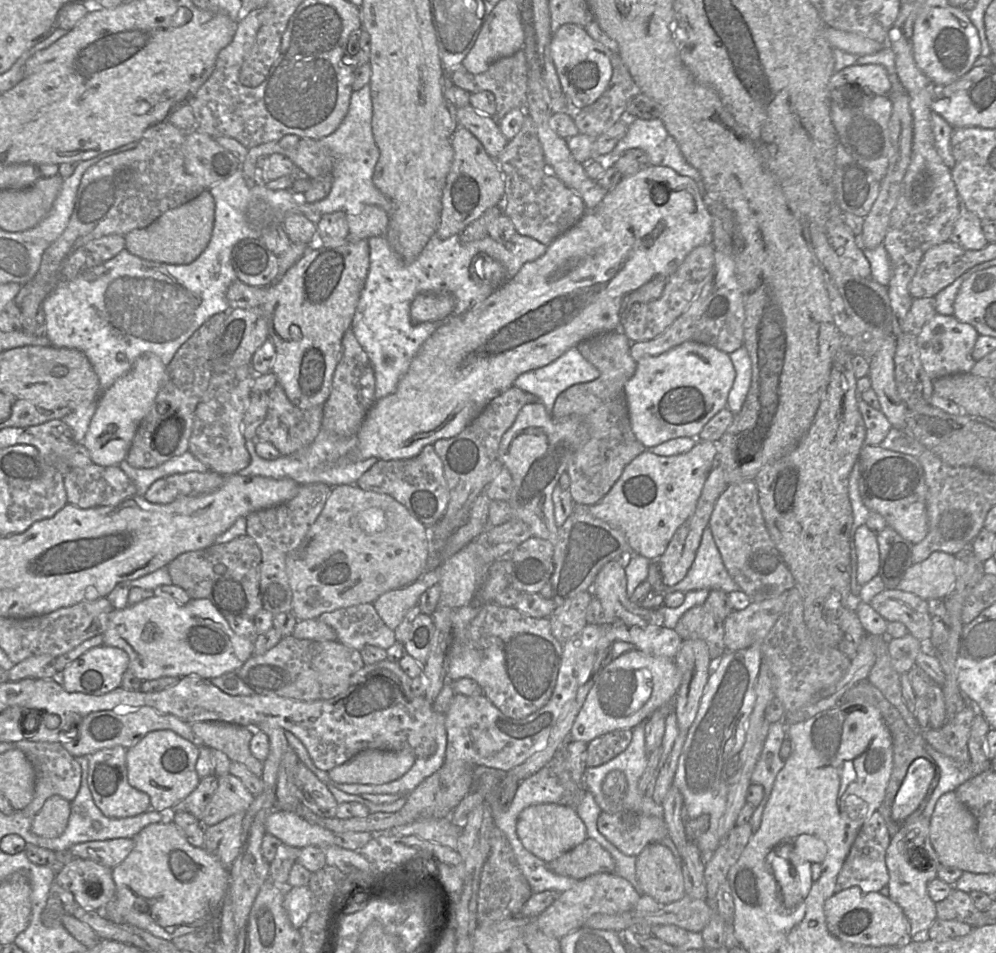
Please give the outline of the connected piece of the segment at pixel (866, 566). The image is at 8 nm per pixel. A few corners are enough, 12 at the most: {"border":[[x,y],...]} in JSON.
{"border":[[863,524],[856,530],[857,582],[879,574],[877,535]]}

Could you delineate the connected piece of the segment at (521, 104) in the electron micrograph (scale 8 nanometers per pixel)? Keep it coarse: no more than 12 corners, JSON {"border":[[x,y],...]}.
{"border":[[523,49],[473,74],[460,65],[451,83],[495,96],[498,122],[527,103],[528,62]]}

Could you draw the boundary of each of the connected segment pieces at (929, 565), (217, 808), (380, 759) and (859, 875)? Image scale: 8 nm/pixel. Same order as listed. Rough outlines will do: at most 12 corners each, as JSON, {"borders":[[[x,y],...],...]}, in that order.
{"borders":[[[935,551],[897,589],[944,600],[956,583],[955,555]],[[219,776],[203,811],[213,826],[245,813],[253,799],[239,778]],[[368,749],[331,769],[335,783],[385,784],[411,769],[408,751]],[[875,811],[861,827],[835,892],[888,885],[891,836]]]}

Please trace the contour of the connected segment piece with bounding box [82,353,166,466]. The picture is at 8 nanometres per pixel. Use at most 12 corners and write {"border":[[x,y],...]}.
{"border":[[153,353],[103,390],[82,445],[93,464],[128,453],[166,366]]}

